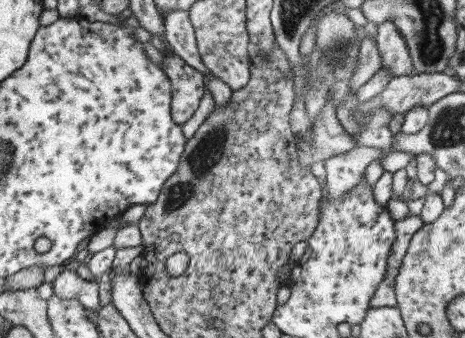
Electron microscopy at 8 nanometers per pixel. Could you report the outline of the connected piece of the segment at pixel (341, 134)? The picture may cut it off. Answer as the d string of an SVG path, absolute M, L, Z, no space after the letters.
M330 98L312 126L312 142L302 138L297 140L300 167L311 167L314 163L324 162L336 154L344 154L359 146L356 138L340 125Z

